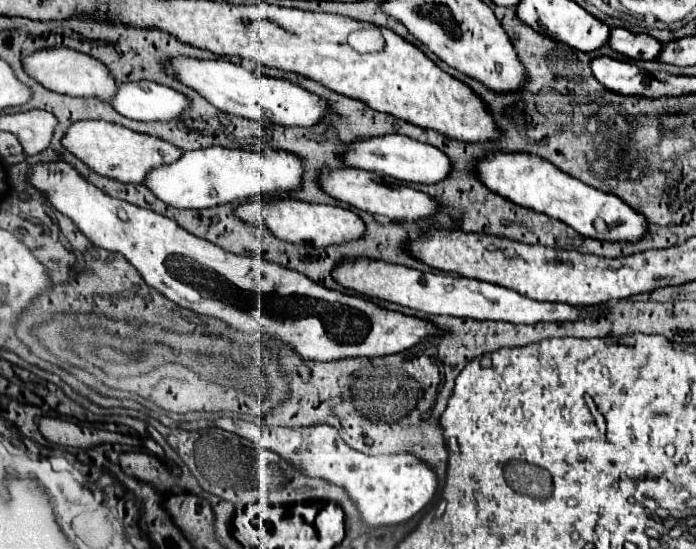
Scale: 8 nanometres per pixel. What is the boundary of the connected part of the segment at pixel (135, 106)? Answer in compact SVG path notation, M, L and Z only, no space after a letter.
M141 80L117 84L117 94L109 104L127 118L155 122L181 116L189 100L169 86Z

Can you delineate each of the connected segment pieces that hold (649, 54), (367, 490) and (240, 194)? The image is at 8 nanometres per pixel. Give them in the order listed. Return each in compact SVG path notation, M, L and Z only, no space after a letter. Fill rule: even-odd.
M613 28L609 36L609 46L619 54L633 60L655 60L661 54L663 44L649 34L633 34L625 28Z
M237 420L237 426L233 426L235 430L229 430L233 434L239 434L241 438L247 438L251 442L255 442L257 446L271 450L275 454L279 454L285 462L289 462L293 468L297 468L303 476L309 478L323 478L335 486L341 486L349 498L355 502L359 514L361 514L361 522L365 528L375 530L381 526L393 526L393 524L401 524L409 518L413 518L417 512L421 512L433 498L435 490L437 490L437 478L435 472L423 464L419 458L415 458L413 454L395 454L395 456L367 456L361 454L357 450L353 450L333 426L327 424L319 424L313 428L259 428L251 422L245 420Z
M221 146L187 150L169 166L157 166L149 170L145 186L165 204L173 208L201 210L215 204L229 204L235 200L249 200L265 194L281 194L299 188L301 160L295 154L281 150L263 150L261 154L247 150L231 150Z

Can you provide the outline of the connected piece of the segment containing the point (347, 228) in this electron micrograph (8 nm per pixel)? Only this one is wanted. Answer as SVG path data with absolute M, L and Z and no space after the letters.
M273 198L273 200L249 200L239 202L233 208L233 214L253 226L265 226L275 238L293 242L293 244L311 244L315 248L325 248L329 244L341 244L355 238L361 238L365 232L365 224L357 214L351 210L345 210L341 206L329 206L329 204L309 204L295 198Z

